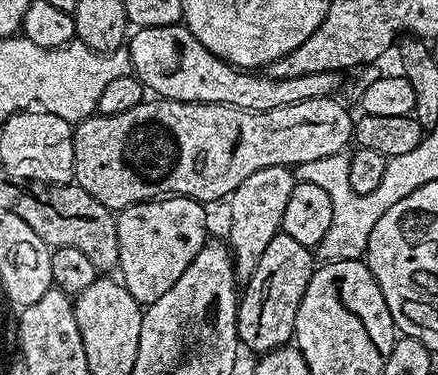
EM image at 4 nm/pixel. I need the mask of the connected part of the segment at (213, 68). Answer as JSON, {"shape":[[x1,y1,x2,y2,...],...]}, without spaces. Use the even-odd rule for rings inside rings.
{"shape":[[182,23,140,27,129,36,130,63,133,74,141,81,143,88,150,87,155,96,172,101,189,103,215,103,239,107,245,111,271,111,300,101,324,99,335,94,343,76,337,71,308,73,304,77,271,79,266,73,251,73,239,69,233,63,226,63,216,57]]}

